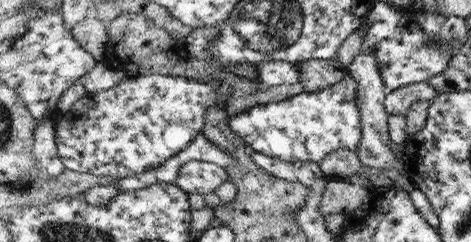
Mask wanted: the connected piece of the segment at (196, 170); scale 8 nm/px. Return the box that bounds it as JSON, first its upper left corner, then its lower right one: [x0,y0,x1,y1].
[178,161,232,195]

